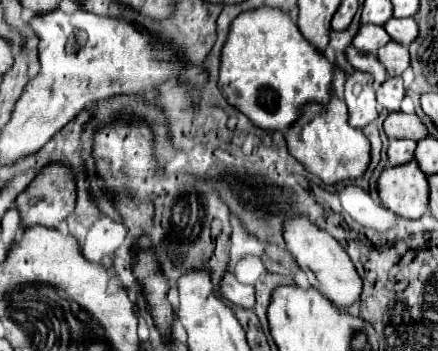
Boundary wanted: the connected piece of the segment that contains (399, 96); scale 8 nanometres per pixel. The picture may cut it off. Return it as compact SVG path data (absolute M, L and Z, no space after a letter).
M392 77L386 79L380 89L376 91L376 101L388 109L388 111L400 111L400 101L404 99L404 87L402 87L402 77Z

